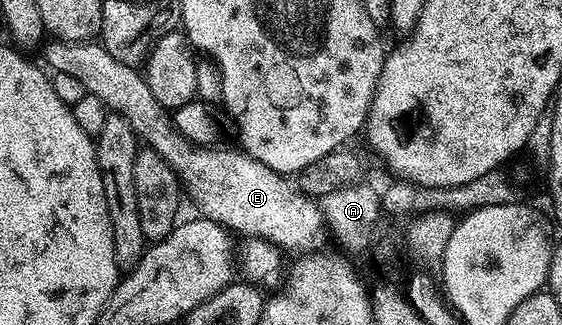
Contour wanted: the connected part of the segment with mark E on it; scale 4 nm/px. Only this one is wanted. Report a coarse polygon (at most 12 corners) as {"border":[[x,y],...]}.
{"border":[[96,40],[45,43],[53,73],[121,113],[200,216],[282,251],[321,206],[235,149],[180,137],[142,70]]}

